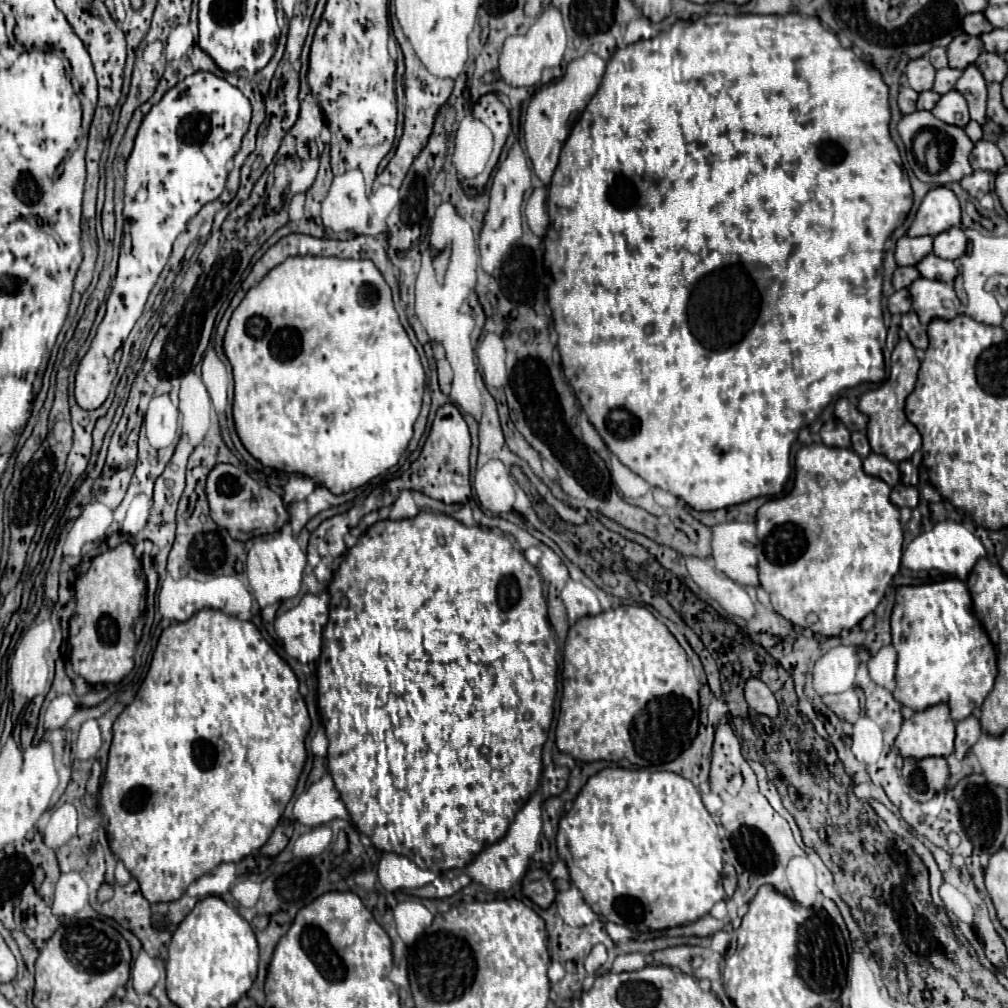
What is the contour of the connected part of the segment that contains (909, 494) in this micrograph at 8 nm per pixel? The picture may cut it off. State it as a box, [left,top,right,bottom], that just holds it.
[890,483,920,509]

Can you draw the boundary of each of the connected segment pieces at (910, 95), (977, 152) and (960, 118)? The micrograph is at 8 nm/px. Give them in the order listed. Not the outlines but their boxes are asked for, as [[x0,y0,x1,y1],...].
[[898,85,918,115],[970,141,1006,173],[932,89,970,127]]

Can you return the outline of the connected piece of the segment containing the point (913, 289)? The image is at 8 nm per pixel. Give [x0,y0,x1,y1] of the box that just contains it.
[910,279,960,325]

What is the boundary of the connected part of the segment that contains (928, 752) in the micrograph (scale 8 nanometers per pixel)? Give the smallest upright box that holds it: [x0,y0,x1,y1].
[896,703,954,757]

